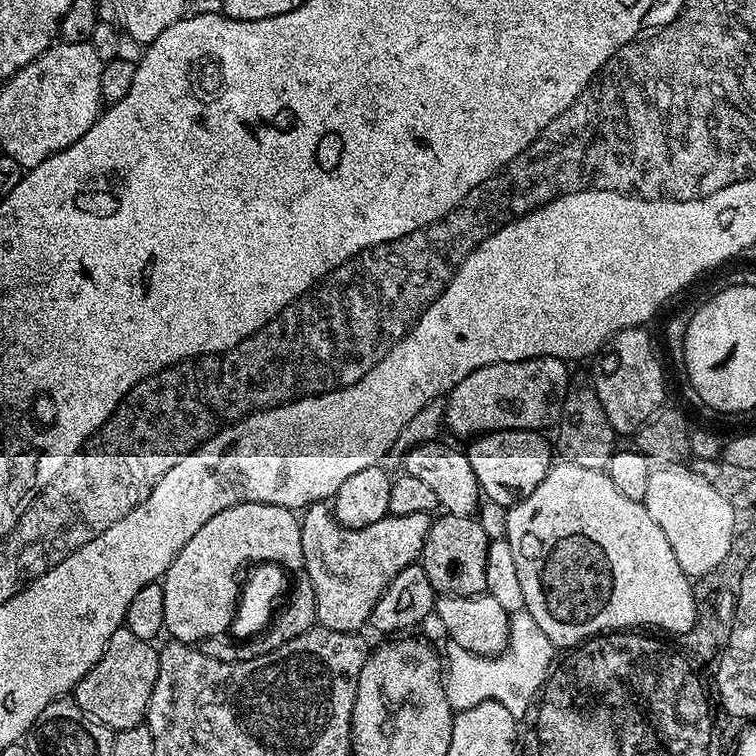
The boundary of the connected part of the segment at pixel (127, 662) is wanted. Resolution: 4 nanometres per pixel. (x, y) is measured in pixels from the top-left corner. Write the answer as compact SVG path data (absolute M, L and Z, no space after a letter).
M126 627L114 630L114 638L110 638L100 661L76 683L76 705L87 716L116 732L145 723L150 694L154 694L154 682L158 682L160 654L152 647L149 641L130 634Z

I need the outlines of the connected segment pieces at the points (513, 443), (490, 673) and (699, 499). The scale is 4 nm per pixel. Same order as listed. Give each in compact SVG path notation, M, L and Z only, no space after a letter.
M511 428L501 432L485 432L473 439L470 446L467 445L468 461L474 469L474 476L478 478L478 484L484 500L498 502L498 506L510 509L520 501L534 494L538 490L538 484L546 478L554 463L554 448L549 437L539 431L530 428Z
M526 610L511 613L508 625L508 646L498 656L475 656L472 652L462 650L462 646L449 643L448 656L446 652L446 675L444 689L448 691L448 701L456 712L464 712L468 708L478 706L484 699L502 700L511 705L510 714L520 712L532 696L533 689L542 686L541 677L544 676L545 665L549 665L548 657L554 654L554 646L546 634L542 634L538 622Z
M656 466L650 474L644 508L658 522L670 550L678 555L680 565L688 572L700 573L712 568L728 548L728 541L735 538L738 512L722 498L695 470L686 466Z

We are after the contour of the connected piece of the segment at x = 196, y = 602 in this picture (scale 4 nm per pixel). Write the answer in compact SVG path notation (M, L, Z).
M246 502L214 514L170 562L162 583L166 594L167 635L183 644L199 645L206 638L225 635L231 629L240 602L240 571L258 564L279 564L285 570L304 567L301 517L293 509Z

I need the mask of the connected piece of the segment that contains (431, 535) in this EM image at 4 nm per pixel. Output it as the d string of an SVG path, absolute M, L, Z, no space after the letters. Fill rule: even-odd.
M440 514L433 519L430 530L426 534L424 549L418 562L426 570L426 578L430 578L430 586L434 586L434 590L440 596L482 596L486 592L486 554L489 543L486 530L482 530L479 519L475 515Z

